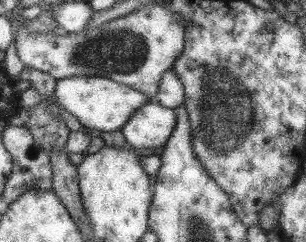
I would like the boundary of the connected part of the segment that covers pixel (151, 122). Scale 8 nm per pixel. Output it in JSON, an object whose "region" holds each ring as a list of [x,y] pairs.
{"region":[[[147,101],[124,123],[120,132],[132,148],[151,148],[157,152],[171,137],[175,126],[176,115],[171,108]]]}

